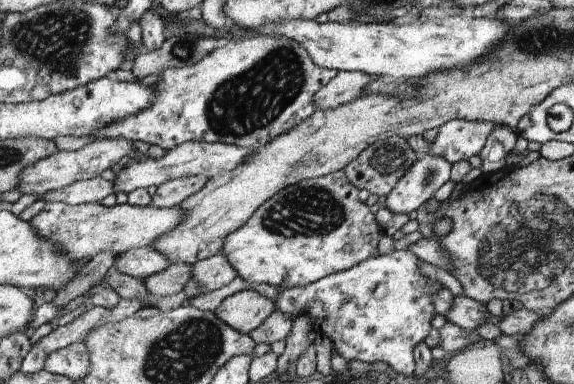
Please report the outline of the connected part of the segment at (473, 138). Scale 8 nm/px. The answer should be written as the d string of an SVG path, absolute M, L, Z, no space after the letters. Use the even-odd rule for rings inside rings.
M451 120L438 129L429 154L444 157L451 165L463 159L468 161L483 149L487 136L496 127L491 122Z

